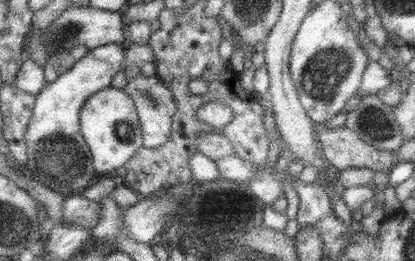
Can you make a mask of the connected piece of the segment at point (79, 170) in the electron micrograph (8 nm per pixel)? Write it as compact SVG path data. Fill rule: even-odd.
M117 43L90 50L61 77L48 84L37 96L33 120L27 128L27 155L31 159L24 165L28 177L48 185L64 196L83 195L85 189L102 176L95 170L91 147L82 133L81 113L92 96L113 85L115 75L126 67L126 47Z

